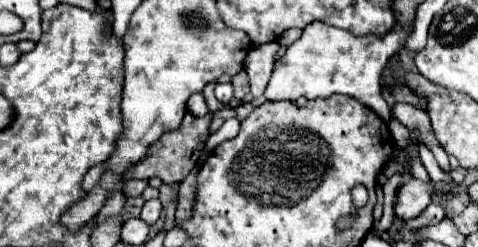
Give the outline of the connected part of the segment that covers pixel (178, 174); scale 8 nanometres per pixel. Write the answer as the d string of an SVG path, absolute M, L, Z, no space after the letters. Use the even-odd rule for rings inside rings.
M213 81L213 83L209 83L209 85L203 89L203 93L207 93L205 99L209 99L209 103L211 103L211 105L209 105L209 115L207 115L207 117L193 117L191 113L187 113L179 129L163 133L163 137L161 137L155 145L151 145L147 157L145 157L141 163L137 163L135 167L129 169L131 173L125 175L127 179L151 179L151 177L159 177L163 183L175 185L175 183L181 183L181 181L189 175L189 171L193 169L193 163L197 163L197 159L199 159L199 155L201 155L201 151L203 151L205 139L209 137L211 113L215 113L217 109L223 107L223 103L217 101L217 97L215 97L215 93L213 93L215 85L217 85L217 83Z

